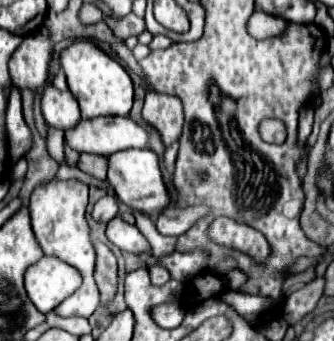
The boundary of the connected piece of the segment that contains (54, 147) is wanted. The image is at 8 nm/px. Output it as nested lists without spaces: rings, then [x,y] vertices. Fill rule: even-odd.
[[[48,126],[46,146],[48,146],[48,152],[50,152],[58,162],[64,160],[64,150],[62,150],[62,148],[64,148],[64,132],[62,132],[62,130]]]

